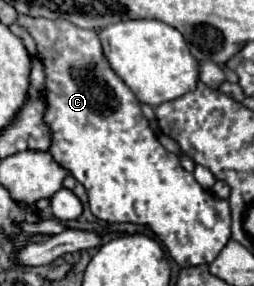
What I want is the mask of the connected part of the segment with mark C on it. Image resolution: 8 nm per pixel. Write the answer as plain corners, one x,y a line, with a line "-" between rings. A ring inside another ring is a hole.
18,16
18,24
24,26
32,38
36,40
36,46
38,46
38,56
44,64
44,70
46,70
46,124
52,128
52,146
50,146
50,154
52,158
62,166
66,168
88,192
88,204
90,204
90,210
96,218
104,220
104,222
110,222
110,224
120,224
120,222
132,222
132,224
142,224
146,226
162,244
164,248
168,250
168,254
176,260
176,264
180,268
188,268
188,266
198,266
198,264
210,264
218,254
220,250
226,246
226,242
230,240
230,224
232,224
232,218
230,218
230,206
228,206
228,200
222,200
218,196
214,196
214,192
202,188
194,174
192,172
186,172
180,164
180,158
168,150
162,148
162,144
156,140
154,132
150,130
148,126
148,120
144,118
142,114
142,108
140,108
140,102
138,98
132,94
132,90
110,70
104,54
102,54
102,46
100,46
100,40
98,40
98,34
96,30
84,30
84,28
78,28
74,24
70,24
68,20
48,20
48,18
30,18
30,16

